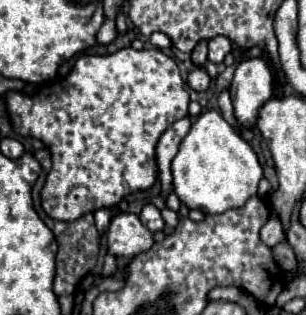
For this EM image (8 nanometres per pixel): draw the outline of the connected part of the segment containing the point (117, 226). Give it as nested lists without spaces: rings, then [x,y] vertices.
[[[120,213],[108,229],[108,253],[116,257],[136,257],[148,251],[154,243],[152,233],[140,223],[138,215]]]

